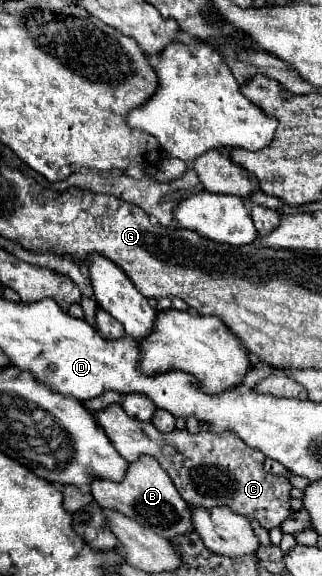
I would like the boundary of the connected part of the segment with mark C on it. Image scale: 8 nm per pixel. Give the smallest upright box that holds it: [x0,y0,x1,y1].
[90,404,290,530]

